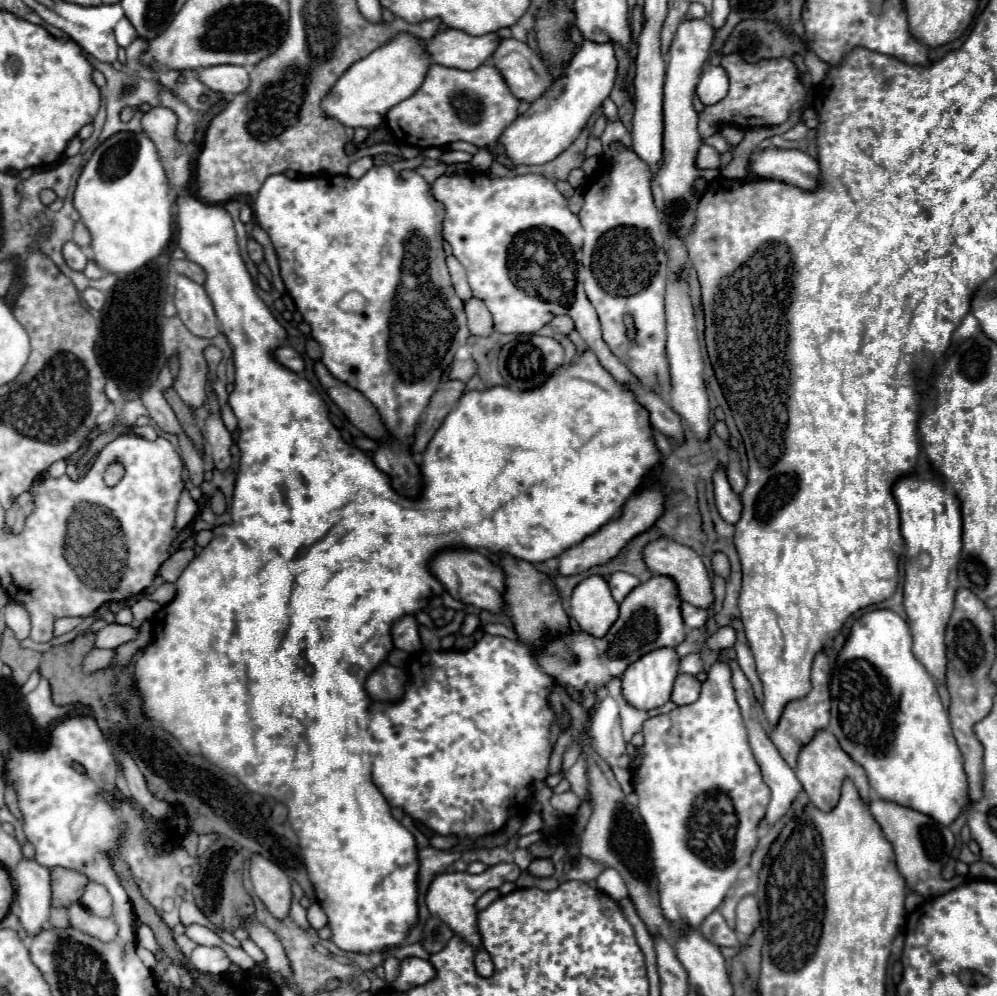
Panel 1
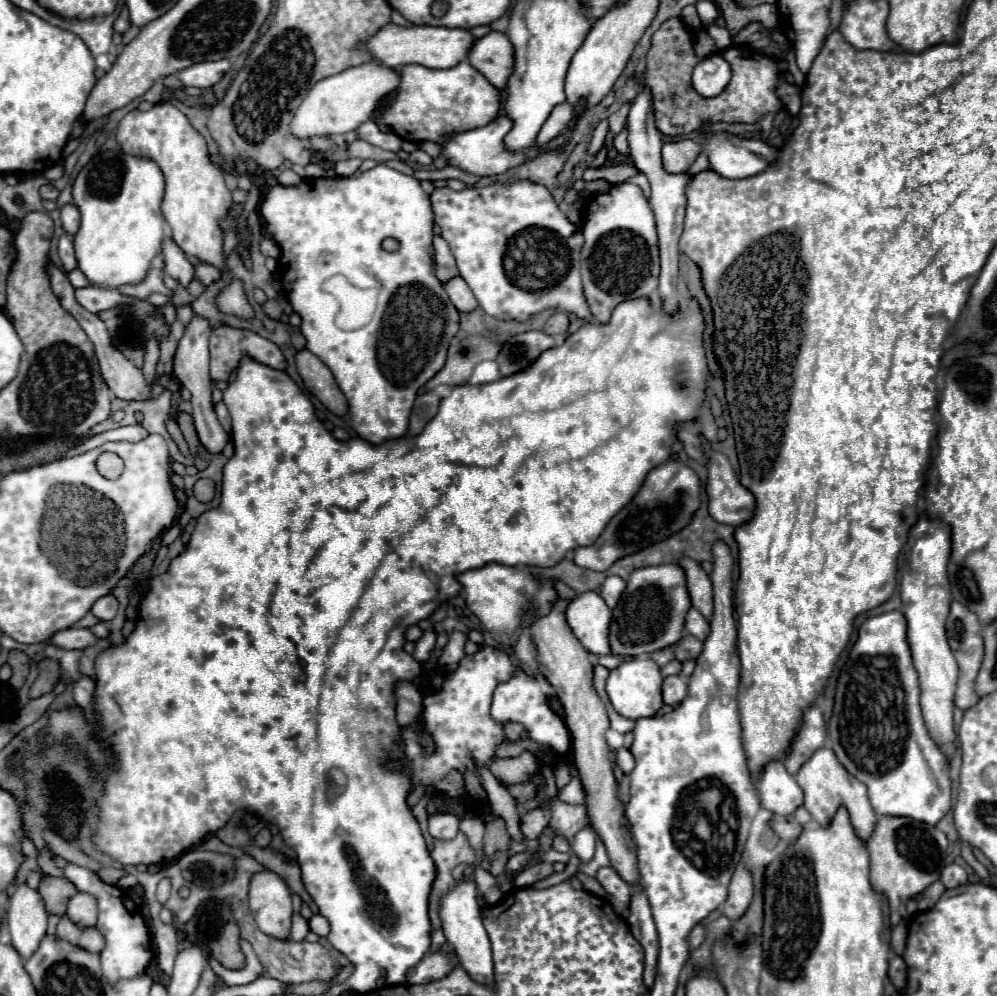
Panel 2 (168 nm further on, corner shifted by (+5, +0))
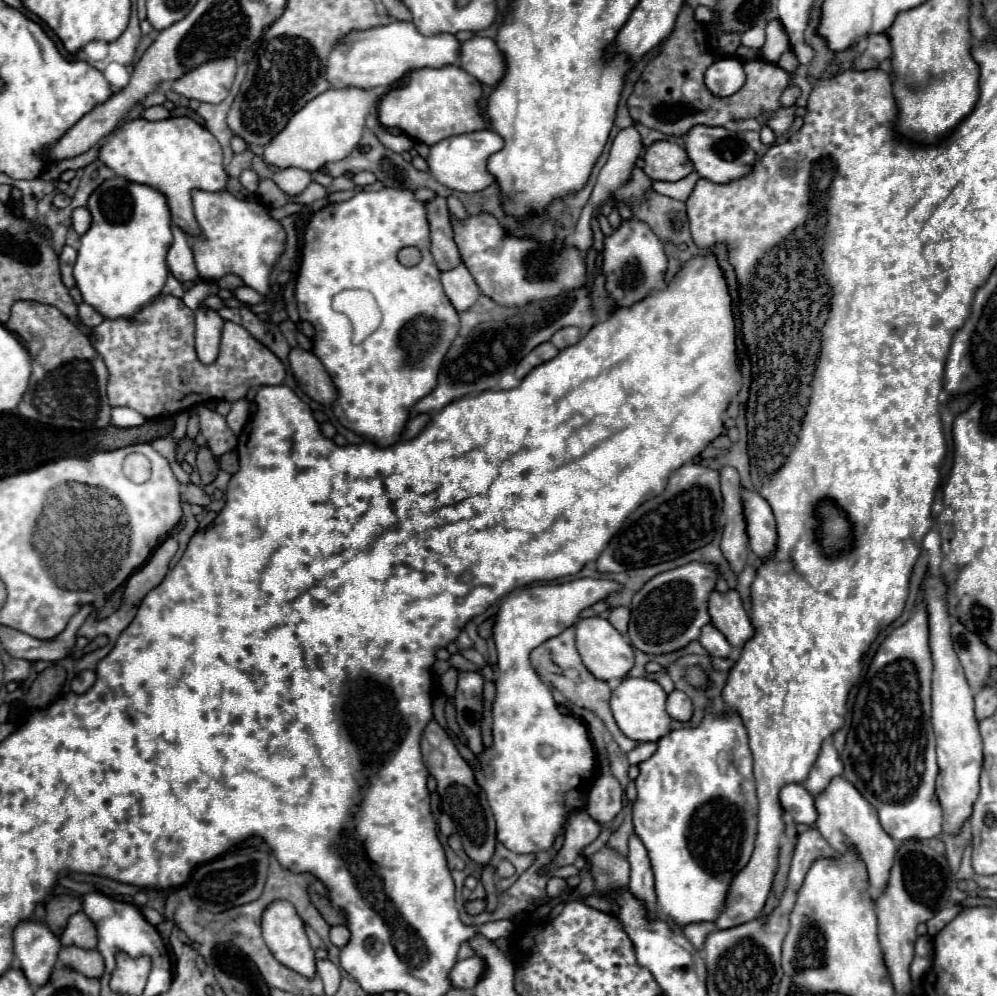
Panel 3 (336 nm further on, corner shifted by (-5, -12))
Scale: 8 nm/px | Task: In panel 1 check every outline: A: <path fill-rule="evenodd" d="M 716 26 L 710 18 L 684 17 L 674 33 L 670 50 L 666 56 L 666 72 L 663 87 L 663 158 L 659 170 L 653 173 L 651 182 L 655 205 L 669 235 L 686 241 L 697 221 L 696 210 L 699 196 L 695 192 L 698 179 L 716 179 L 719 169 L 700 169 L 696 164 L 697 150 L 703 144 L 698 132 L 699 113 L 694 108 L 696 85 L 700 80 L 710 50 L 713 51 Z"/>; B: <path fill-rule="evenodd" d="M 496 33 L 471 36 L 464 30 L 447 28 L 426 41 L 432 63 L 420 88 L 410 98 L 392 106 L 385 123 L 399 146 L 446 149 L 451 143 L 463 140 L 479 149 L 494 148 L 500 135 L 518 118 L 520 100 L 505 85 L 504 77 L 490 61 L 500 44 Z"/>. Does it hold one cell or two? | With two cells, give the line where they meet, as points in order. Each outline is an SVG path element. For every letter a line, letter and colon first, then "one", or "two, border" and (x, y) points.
A: one
B: two, border (489, 62), (482, 63), (470, 70), (447, 67), (437, 62), (432, 63)

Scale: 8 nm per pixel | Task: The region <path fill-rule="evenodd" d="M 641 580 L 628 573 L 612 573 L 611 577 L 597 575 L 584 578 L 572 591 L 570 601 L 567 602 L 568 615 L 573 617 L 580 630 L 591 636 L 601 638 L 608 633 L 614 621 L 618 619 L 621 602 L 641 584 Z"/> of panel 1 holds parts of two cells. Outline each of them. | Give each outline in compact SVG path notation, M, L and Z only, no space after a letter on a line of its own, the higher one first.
M612 573L611 577L607 577L607 583L612 593L612 597L616 600L618 605L621 605L621 602L642 582L641 580L628 573Z
M595 575L576 585L567 602L567 610L580 630L601 638L618 619L620 605L612 597L607 579Z

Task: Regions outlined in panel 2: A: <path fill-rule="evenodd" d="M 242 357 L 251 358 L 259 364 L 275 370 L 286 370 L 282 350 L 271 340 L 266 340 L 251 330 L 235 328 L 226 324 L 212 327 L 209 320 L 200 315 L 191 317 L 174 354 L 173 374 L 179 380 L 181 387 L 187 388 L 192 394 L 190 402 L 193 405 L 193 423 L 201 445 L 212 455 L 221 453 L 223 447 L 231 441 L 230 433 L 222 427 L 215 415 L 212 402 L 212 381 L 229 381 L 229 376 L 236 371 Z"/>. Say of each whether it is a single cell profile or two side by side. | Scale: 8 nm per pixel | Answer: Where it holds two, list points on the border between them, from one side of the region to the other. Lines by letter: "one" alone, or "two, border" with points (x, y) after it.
A: two, border (212, 327), (209, 339), (209, 374), (212, 380)

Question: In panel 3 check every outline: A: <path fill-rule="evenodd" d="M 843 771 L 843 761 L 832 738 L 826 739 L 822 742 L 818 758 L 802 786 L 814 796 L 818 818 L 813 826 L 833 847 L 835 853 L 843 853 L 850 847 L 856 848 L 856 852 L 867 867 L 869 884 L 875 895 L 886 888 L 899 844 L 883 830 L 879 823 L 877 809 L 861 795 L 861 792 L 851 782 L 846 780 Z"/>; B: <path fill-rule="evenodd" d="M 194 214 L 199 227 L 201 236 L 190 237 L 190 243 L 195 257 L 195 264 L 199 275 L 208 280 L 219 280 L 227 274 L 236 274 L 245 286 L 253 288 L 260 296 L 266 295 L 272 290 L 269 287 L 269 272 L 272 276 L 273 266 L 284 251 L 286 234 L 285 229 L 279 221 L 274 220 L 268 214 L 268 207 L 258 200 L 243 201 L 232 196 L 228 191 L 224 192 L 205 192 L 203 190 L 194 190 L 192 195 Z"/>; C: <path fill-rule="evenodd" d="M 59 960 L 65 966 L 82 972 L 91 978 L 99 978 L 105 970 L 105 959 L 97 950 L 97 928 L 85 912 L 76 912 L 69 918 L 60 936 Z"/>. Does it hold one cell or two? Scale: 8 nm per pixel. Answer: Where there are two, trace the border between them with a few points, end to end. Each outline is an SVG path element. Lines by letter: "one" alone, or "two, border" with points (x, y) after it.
A: two, border (842, 775), (835, 775), (814, 797)
B: one
C: two, border (62, 946), (74, 944), (96, 949)

